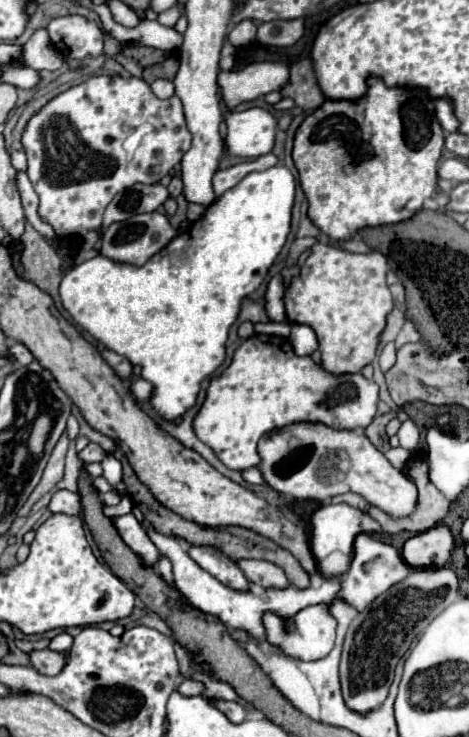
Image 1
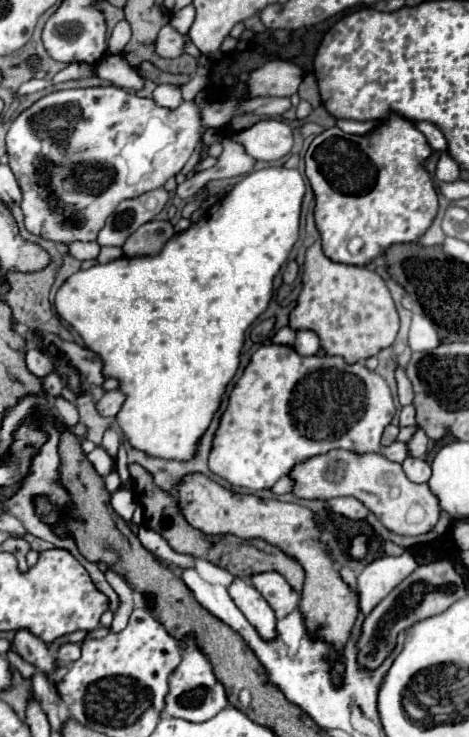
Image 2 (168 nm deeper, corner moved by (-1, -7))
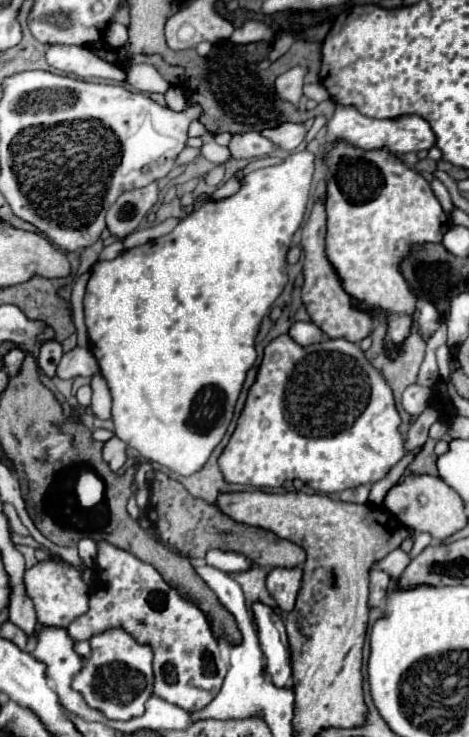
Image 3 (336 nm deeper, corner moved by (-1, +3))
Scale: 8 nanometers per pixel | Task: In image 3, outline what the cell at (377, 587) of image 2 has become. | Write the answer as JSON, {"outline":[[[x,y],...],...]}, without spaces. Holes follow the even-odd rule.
{"outline":[[[378,568],[370,570],[370,608],[376,608],[384,596],[386,596],[386,588],[388,588],[390,576]]]}

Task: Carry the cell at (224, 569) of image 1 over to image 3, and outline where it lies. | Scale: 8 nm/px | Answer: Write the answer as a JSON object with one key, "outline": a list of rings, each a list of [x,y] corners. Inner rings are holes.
{"outline":[[[254,604],[254,616],[258,624],[260,648],[266,658],[266,672],[274,686],[284,688],[290,680],[290,648],[286,640],[284,620],[272,612],[272,608],[264,604]]]}

